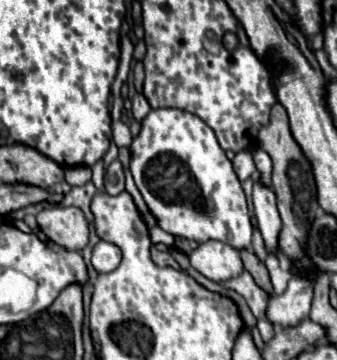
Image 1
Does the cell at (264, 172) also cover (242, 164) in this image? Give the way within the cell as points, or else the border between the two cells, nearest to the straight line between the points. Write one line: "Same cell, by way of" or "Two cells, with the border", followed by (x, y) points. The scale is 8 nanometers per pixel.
Two cells, with the border (252, 150), (252, 156), (257, 168), (256, 176)

